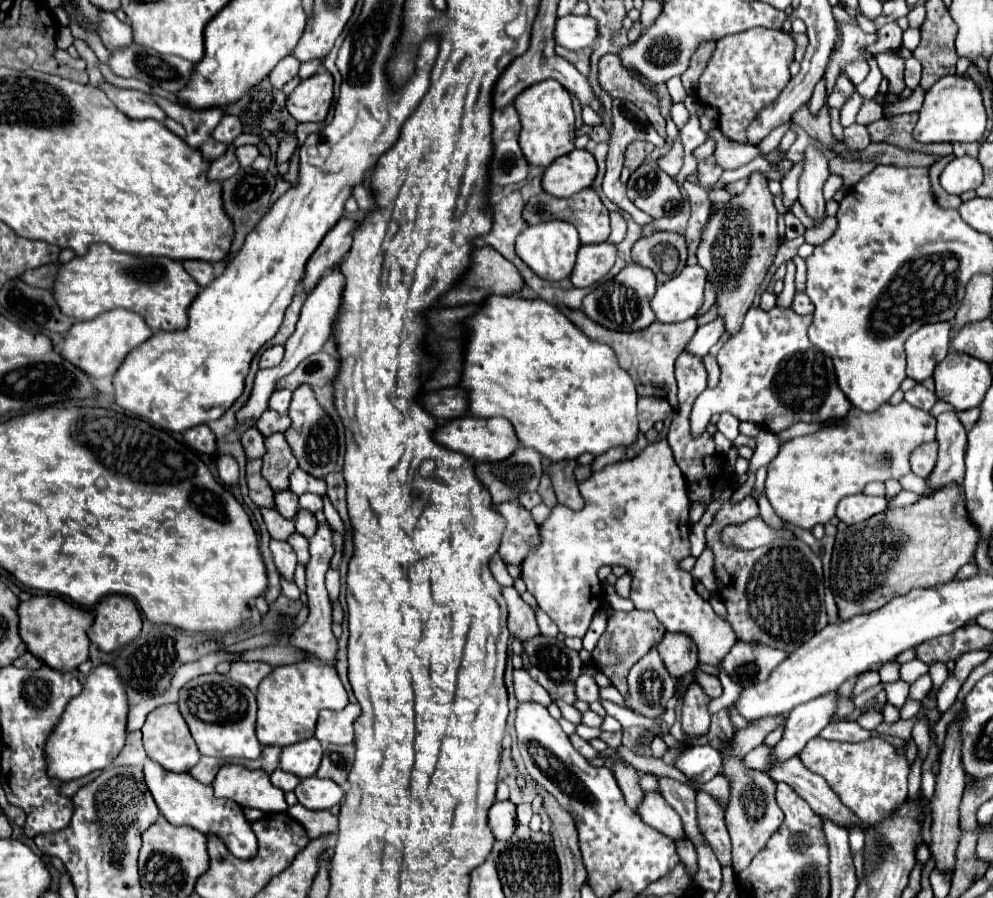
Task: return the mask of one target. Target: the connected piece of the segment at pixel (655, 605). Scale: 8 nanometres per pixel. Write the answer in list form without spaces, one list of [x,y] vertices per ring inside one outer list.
[[[667,440],[649,444],[639,456],[623,460],[611,466],[605,466],[599,472],[593,472],[585,482],[579,484],[579,492],[585,498],[585,510],[569,510],[563,504],[553,506],[549,518],[539,526],[541,542],[535,546],[525,562],[521,564],[521,574],[527,584],[527,590],[535,596],[539,608],[549,614],[557,624],[559,632],[565,636],[583,638],[591,626],[593,614],[601,607],[599,578],[597,570],[603,564],[625,566],[633,574],[630,599],[638,610],[651,610],[661,620],[669,632],[687,634],[699,652],[699,662],[719,666],[723,656],[735,644],[737,636],[727,620],[717,616],[707,600],[703,600],[693,586],[689,572],[679,570],[679,560],[689,556],[689,530],[687,524],[691,502],[687,498],[685,476],[679,470],[673,452],[669,450]]]

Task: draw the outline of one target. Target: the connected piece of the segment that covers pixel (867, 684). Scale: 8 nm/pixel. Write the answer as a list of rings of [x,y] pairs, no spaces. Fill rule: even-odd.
[[[865,672],[865,674],[861,674],[859,680],[857,680],[857,684],[855,684],[855,690],[853,690],[851,698],[855,698],[857,694],[861,694],[861,692],[865,692],[867,688],[873,688],[873,686],[877,686],[877,684],[879,684],[879,674],[877,674],[877,672]]]

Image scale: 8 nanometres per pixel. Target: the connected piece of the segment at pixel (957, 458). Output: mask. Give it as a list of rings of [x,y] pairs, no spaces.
[[[945,412],[937,416],[937,442],[939,442],[939,458],[933,468],[933,474],[929,474],[927,484],[933,492],[949,486],[959,484],[965,472],[965,446],[967,446],[967,434],[961,422],[957,420],[955,412]]]

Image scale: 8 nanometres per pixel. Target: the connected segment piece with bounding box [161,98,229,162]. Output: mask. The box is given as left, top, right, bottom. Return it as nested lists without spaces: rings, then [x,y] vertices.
[[[161,98],[161,110],[165,110],[165,114],[173,120],[177,120],[179,124],[183,124],[183,128],[187,130],[187,144],[191,148],[199,148],[203,158],[207,158],[209,162],[217,160],[219,154],[225,152],[225,148],[229,148],[227,144],[213,142],[211,140],[211,132],[213,128],[219,124],[221,120],[221,110],[219,108],[209,108],[209,110],[189,110],[183,108],[171,100]]]

